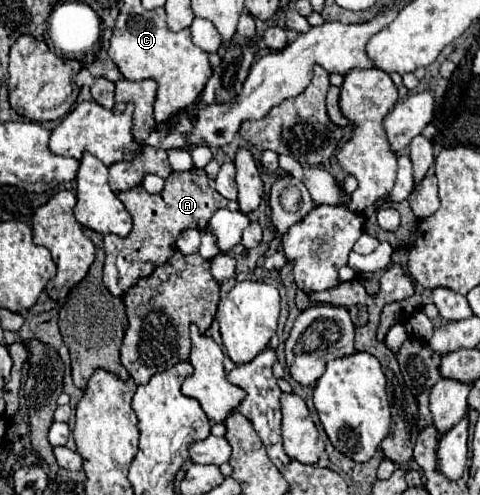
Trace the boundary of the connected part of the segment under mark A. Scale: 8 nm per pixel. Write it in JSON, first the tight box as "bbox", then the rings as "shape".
{"bbox":[102,170,238,296],"shape":[[[198,170],[172,172],[164,180],[164,188],[158,194],[150,194],[142,186],[136,186],[136,188],[130,188],[128,192],[118,192],[116,196],[132,214],[134,228],[126,238],[120,238],[120,236],[104,238],[106,262],[104,262],[102,280],[104,280],[104,286],[114,296],[124,296],[124,292],[130,286],[134,286],[138,278],[148,276],[158,264],[164,264],[174,254],[174,244],[180,232],[188,228],[204,230],[212,214],[220,208],[238,210],[238,204],[220,196],[218,190],[214,188],[214,180],[210,180],[204,172],[198,172]]]}

